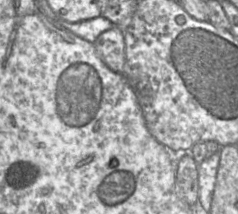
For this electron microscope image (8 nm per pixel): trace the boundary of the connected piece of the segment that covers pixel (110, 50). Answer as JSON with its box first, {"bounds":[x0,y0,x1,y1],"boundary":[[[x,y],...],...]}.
{"bounds":[93,26,125,74],"boundary":[[[119,26],[101,33],[93,43],[95,50],[106,66],[116,73],[124,74],[125,39]]]}

